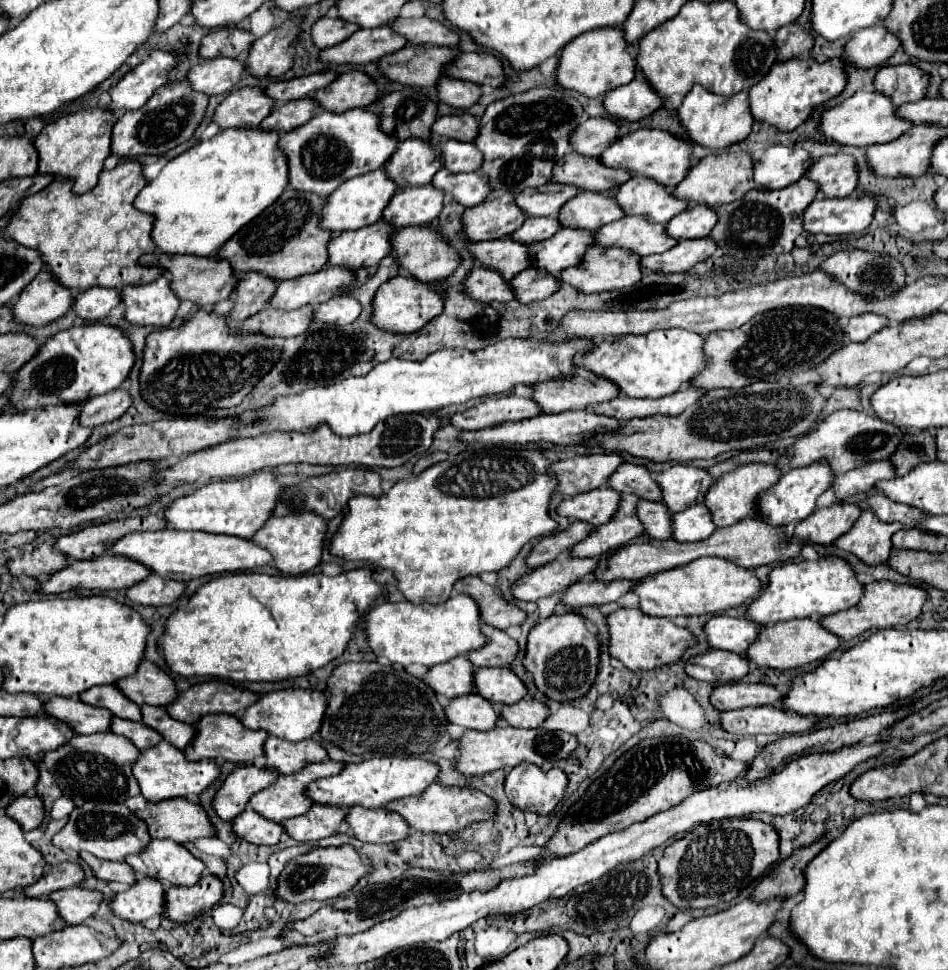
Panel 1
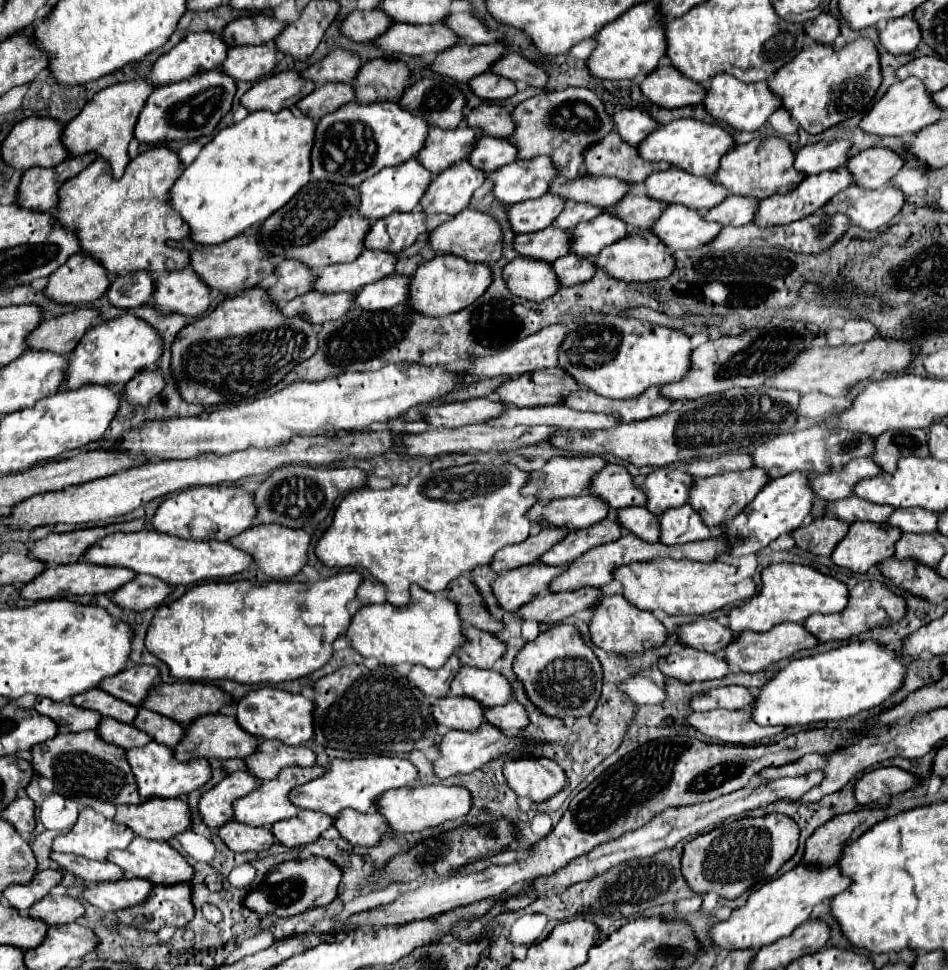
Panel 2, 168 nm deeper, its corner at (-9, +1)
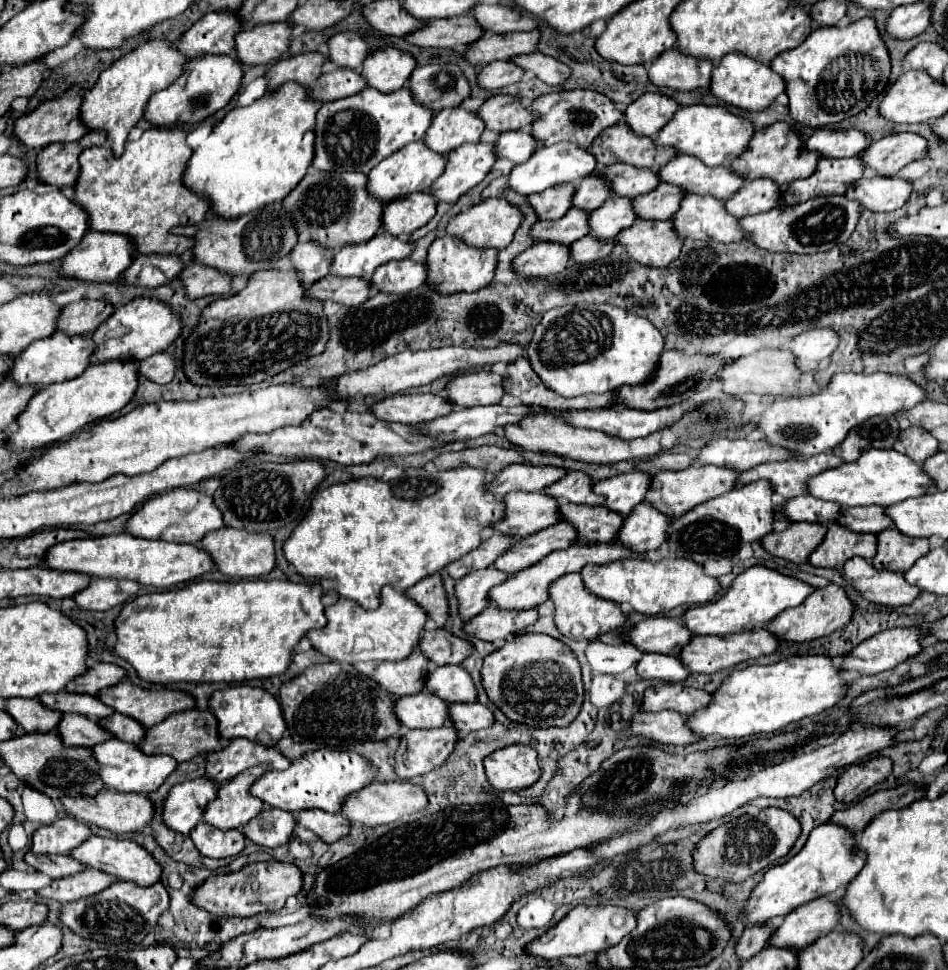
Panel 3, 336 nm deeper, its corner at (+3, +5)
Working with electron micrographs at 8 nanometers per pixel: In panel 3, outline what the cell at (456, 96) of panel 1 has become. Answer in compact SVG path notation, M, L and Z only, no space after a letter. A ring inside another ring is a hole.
M494 61L480 71L478 83L484 89L498 89L504 85L518 83L522 79L522 75L524 75L524 71L518 65L514 65L510 61Z

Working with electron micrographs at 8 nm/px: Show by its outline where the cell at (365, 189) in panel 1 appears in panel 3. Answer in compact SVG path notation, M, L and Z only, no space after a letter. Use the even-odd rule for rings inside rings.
M414 141L402 147L402 151L394 151L394 155L386 157L374 171L368 175L368 193L382 201L394 201L398 197L406 197L414 191L428 191L430 183L442 175L446 167L446 155L432 151L424 141Z

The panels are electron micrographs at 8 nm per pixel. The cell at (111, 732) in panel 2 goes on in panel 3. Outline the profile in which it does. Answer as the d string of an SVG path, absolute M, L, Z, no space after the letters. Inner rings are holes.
M62 715L56 733L62 737L62 743L66 743L66 747L92 747L96 743L112 739L112 735L98 727L96 721L90 721L82 715Z

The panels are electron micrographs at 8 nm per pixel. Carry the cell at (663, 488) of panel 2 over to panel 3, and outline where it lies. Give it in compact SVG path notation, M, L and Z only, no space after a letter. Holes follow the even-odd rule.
M630 471L622 475L614 475L610 479L602 479L594 483L592 491L596 495L606 497L606 507L620 515L628 515L638 503L644 501L644 495L650 487L650 475L642 471Z

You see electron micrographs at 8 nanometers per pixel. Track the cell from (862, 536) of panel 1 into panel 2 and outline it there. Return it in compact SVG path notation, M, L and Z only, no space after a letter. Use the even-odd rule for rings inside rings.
M856 521L850 525L848 535L834 549L832 561L854 573L866 573L870 567L894 555L894 545L900 535L902 531L898 531L898 527Z

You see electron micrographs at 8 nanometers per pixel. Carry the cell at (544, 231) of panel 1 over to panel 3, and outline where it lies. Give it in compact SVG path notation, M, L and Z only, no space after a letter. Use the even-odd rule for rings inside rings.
M590 175L590 177L586 177L586 179L582 179L578 183L576 195L574 195L574 207L582 207L582 209L588 209L588 211L594 211L610 195L612 195L610 183L606 183L606 179L598 179L598 175Z

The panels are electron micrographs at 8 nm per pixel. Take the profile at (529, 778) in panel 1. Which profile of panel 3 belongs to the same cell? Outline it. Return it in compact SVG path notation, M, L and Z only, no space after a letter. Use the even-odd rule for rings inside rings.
M510 745L484 759L490 785L498 791L518 791L530 787L540 777L536 751L526 745Z

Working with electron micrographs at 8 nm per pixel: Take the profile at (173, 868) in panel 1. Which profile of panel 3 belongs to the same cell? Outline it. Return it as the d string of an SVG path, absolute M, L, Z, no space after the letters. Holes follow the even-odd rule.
M90 837L86 839L86 843L78 845L74 851L70 851L68 855L72 855L78 863L82 863L84 867L92 867L104 873L114 875L120 881L132 881L138 883L140 887L150 887L156 881L160 881L160 865L150 857L150 853L140 847L138 843L130 841L130 839L106 839L106 837Z

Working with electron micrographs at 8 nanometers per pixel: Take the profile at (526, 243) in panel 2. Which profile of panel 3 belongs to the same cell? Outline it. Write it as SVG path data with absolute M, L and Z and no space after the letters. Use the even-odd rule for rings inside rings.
M574 207L558 221L538 221L532 229L532 235L536 235L540 241L556 241L570 245L590 233L588 219L590 211Z

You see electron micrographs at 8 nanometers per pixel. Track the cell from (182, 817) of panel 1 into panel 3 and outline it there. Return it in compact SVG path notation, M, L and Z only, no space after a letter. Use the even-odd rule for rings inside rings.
M102 789L100 795L94 795L94 797L78 795L78 797L62 797L60 801L64 805L64 811L70 817L76 817L82 823L90 823L90 825L108 829L118 835L132 833L132 831L138 831L140 827L146 827L154 815L152 801L146 795L136 795L136 793L122 795L120 791L110 791L110 789Z

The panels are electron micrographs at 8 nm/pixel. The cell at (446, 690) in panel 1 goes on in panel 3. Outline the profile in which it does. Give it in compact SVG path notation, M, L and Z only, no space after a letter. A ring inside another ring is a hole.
M414 651L410 659L402 659L398 663L378 663L370 679L396 697L414 695L424 689L426 665L428 659L422 655L422 651Z

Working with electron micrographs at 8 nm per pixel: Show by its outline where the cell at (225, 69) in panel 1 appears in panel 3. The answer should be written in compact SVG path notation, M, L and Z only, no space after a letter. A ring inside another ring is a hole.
M288 21L282 23L264 23L246 27L236 35L238 61L244 65L268 65L280 59L290 49L290 35L294 25Z

